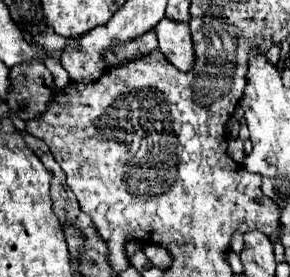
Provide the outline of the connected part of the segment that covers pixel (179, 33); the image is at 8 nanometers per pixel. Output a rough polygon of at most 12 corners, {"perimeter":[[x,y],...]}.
{"perimeter":[[162,18],[160,52],[182,72],[194,64],[188,24]]}

